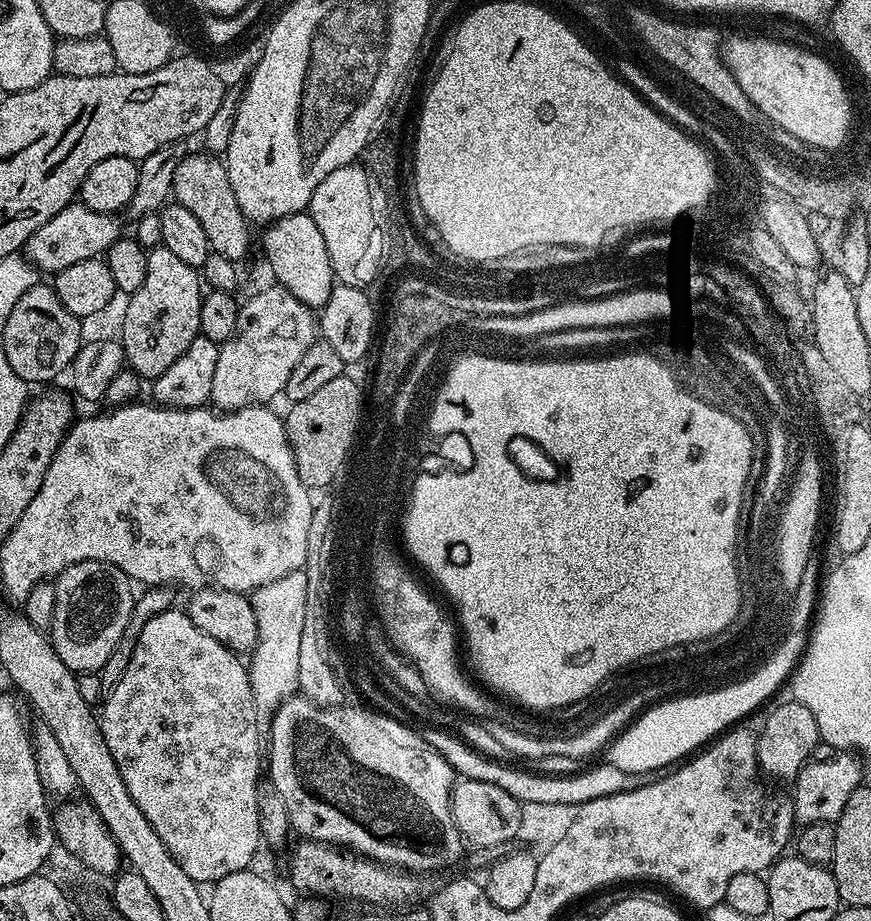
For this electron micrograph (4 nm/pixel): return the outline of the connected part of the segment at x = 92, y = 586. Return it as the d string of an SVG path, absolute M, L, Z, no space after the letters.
M83 560L55 577L54 622L50 639L58 658L77 674L96 674L106 665L126 624L134 601L133 581L116 564Z

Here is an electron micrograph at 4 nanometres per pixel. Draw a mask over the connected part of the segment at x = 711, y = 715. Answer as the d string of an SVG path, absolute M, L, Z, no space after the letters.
M716 692L716 696L684 694L656 702L652 709L641 711L608 745L607 763L616 764L627 772L659 773L683 761L725 730L739 725L743 716L750 715L763 704L760 696L736 696L736 700L732 700L732 692Z

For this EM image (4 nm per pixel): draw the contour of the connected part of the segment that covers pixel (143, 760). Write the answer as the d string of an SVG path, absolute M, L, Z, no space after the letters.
M176 611L162 612L156 617L151 617L146 623L142 634L138 635L137 646L134 647L134 654L130 657L129 666L118 678L114 692L103 701L98 715L100 729L106 738L106 746L110 746L110 754L114 754L114 762L118 762L118 774L122 774L122 782L126 782L126 790L130 790L130 798L134 798L138 810L146 814L146 822L154 826L158 838L162 838L162 846L170 850L178 866L182 866L182 870L186 870L186 874L190 874L190 878L194 878L197 884L212 886L228 874L251 869L256 851L262 848L260 819L258 818L258 790L262 779L262 740L260 744L262 722L256 716L250 672L245 661L243 664L240 661L243 659L231 648L218 642L218 638L210 638L210 634L198 630L198 626L194 626L194 622L188 617L187 611Z

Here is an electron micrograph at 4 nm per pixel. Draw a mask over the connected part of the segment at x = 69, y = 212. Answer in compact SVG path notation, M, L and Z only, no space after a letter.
M73 202L58 214L54 214L50 222L34 230L34 234L30 234L26 245L26 259L41 273L55 274L66 270L66 266L74 266L78 262L103 257L108 247L115 240L121 239L120 224L116 220L119 219L115 215L95 212L85 204Z

